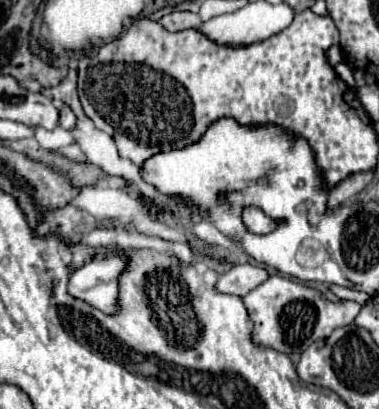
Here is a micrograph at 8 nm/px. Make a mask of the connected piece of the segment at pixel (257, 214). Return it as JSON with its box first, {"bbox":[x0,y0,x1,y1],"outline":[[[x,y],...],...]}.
{"bbox":[242,206,280,236],"outline":[[[246,206],[242,210],[242,220],[244,220],[246,230],[252,232],[252,234],[258,234],[258,236],[274,232],[280,224],[280,220],[274,220],[274,218],[266,216],[260,208],[254,208],[254,206]]]}

